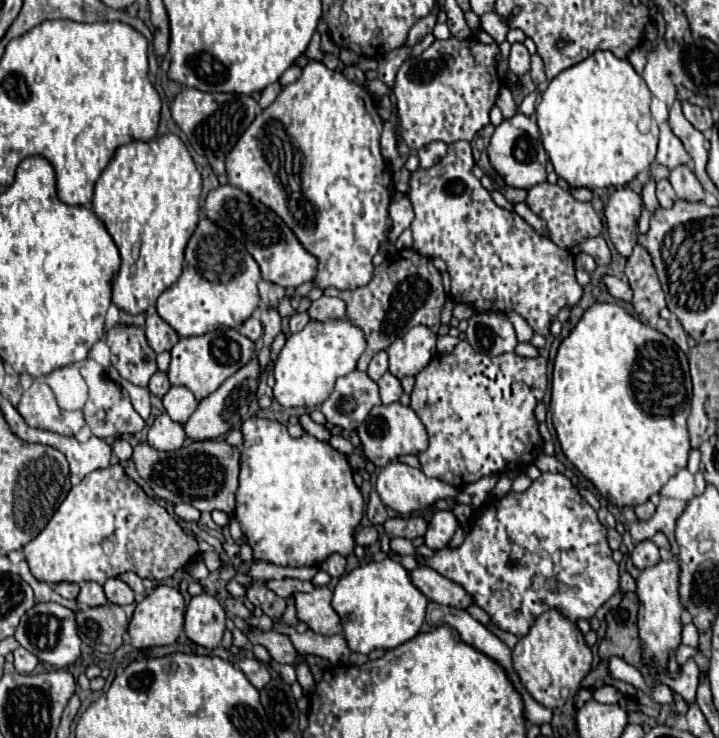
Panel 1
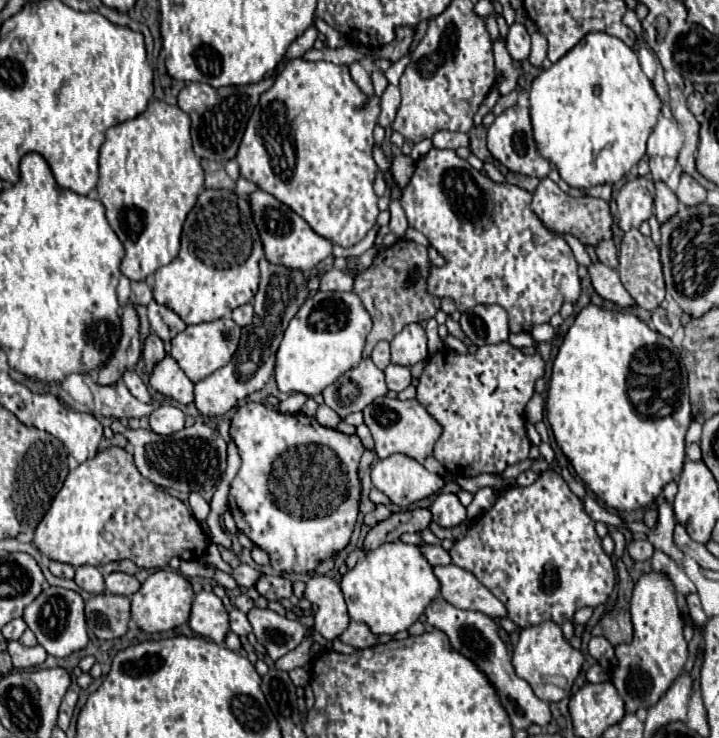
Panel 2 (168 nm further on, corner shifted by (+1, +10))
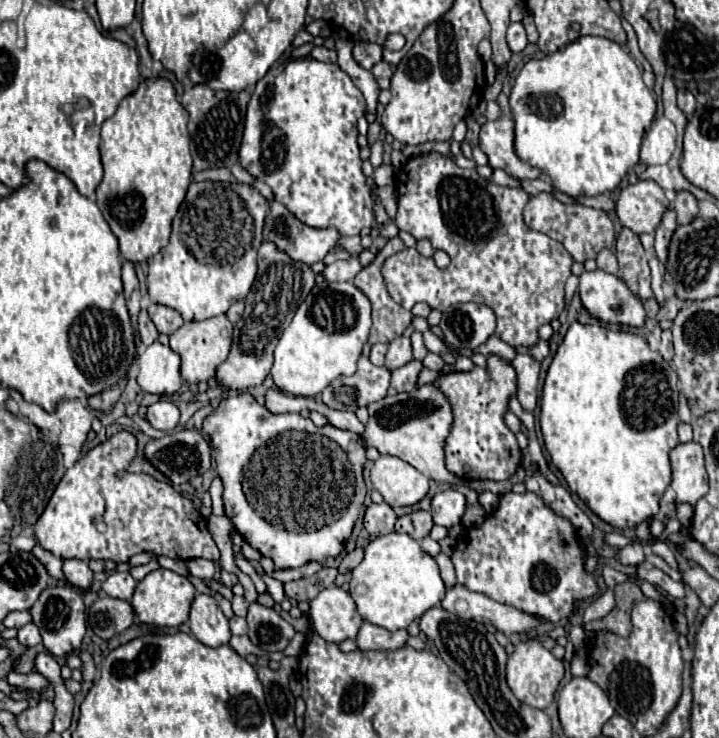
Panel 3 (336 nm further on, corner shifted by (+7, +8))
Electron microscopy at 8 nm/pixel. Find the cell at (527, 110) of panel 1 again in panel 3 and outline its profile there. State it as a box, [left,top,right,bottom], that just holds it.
[510,35,656,197]

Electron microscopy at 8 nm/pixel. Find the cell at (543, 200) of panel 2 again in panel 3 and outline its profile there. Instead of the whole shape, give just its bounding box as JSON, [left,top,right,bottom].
[524,193,616,263]

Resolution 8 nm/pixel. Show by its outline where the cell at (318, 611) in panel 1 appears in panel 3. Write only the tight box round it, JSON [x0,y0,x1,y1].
[310,589,360,643]

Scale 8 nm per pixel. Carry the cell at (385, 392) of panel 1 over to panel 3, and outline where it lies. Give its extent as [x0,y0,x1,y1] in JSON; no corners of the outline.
[390,361,422,393]

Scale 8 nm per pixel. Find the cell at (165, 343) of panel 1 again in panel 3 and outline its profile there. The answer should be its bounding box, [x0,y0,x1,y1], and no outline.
[148,305,182,335]

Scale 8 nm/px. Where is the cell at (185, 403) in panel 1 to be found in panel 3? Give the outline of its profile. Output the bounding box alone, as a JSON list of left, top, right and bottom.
[138,343,182,397]

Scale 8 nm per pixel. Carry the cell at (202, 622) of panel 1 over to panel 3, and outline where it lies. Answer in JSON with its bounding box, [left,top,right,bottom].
[190,595,230,647]

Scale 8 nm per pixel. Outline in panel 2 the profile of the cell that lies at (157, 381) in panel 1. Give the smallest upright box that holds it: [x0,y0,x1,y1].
[142,333,166,373]

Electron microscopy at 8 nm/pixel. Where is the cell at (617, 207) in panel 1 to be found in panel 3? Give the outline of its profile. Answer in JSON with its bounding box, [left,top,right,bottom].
[616,181,670,235]

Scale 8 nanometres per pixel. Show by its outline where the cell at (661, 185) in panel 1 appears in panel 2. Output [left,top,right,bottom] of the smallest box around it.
[654,181,680,225]

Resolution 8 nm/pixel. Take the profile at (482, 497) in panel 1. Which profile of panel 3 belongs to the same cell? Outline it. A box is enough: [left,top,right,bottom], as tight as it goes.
[478,491,500,513]

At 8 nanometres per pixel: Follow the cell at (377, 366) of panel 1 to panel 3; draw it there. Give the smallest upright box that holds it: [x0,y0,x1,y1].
[370,343,388,367]

